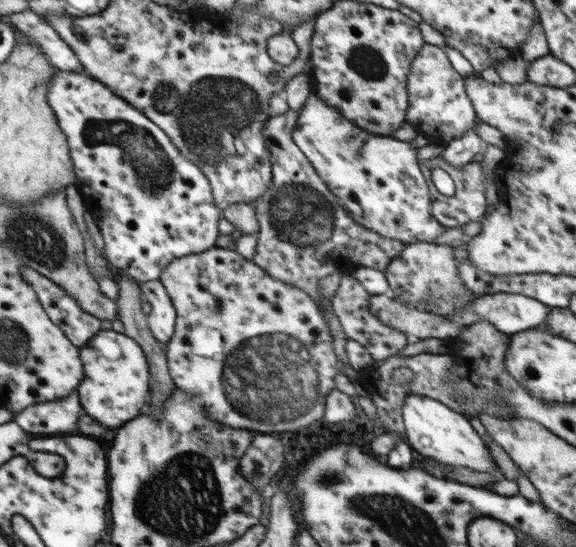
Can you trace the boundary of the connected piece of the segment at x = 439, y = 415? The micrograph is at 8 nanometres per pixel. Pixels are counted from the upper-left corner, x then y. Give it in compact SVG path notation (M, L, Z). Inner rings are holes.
M412 393L406 395L402 412L407 442L425 458L436 459L450 466L466 466L478 472L493 472L497 468L500 480L505 478L504 472L494 462L489 446L484 444L482 436L463 413L454 411L438 400Z

